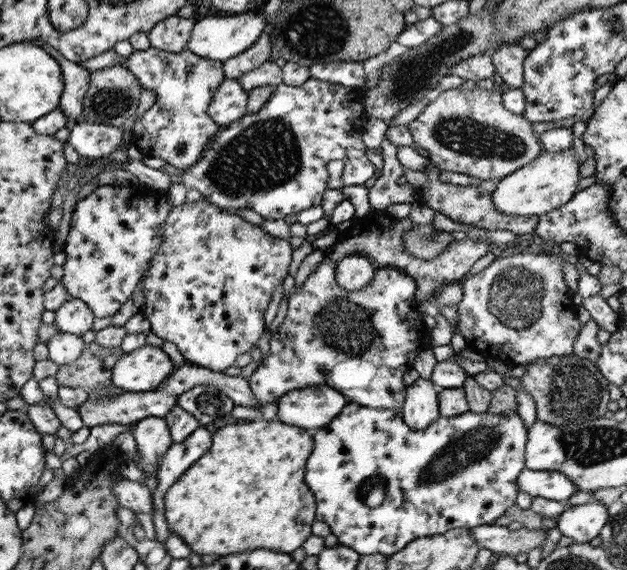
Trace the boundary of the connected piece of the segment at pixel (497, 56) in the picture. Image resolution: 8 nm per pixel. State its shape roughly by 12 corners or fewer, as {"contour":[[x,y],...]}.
{"contour":[[505,42],[491,53],[497,76],[510,89],[524,82],[528,50]]}

